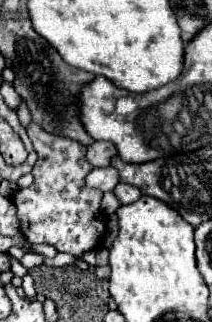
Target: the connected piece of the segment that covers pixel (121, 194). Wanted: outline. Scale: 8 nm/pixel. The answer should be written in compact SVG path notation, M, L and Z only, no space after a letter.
M117 184L113 194L119 198L121 204L131 204L135 202L137 198L141 198L141 190L135 188L135 186L129 186L129 184Z

